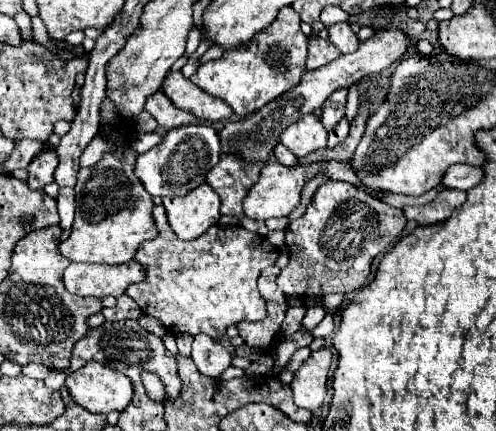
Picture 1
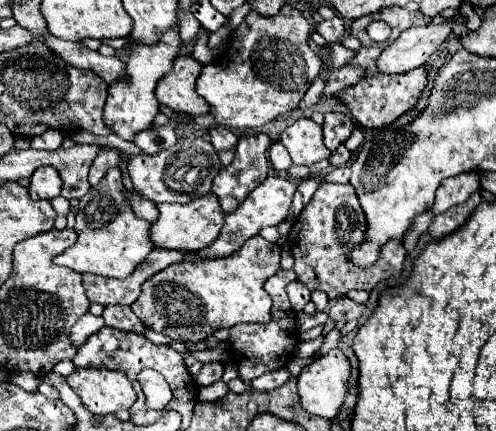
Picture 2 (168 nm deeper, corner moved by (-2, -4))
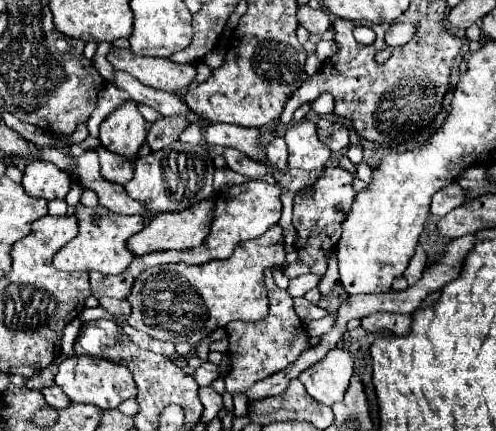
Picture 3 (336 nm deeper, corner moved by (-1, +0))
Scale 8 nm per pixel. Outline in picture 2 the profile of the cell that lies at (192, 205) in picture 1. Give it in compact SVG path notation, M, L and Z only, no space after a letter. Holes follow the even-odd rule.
M213 192L201 196L199 200L191 200L191 204L159 204L157 208L159 218L149 228L149 238L155 248L197 252L205 246L211 246L225 224L225 212L219 204L219 198Z

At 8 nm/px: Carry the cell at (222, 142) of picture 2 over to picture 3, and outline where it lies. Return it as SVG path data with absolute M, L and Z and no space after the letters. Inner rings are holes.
M226 148L226 150L224 150L224 158L226 158L226 164L228 164L234 172L238 172L238 174L242 174L242 176L260 178L260 176L264 176L266 172L270 172L264 164L248 158L244 152L238 152L238 148Z

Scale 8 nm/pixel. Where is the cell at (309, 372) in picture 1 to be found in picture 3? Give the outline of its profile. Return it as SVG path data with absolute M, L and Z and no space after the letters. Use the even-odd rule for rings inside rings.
M344 348L330 350L320 362L306 368L298 380L306 392L320 404L332 406L344 398L348 382L354 374L354 360Z

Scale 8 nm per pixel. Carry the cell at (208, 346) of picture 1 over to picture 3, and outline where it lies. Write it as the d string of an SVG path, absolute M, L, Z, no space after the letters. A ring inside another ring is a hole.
M204 362L196 372L194 372L194 378L200 386L210 386L216 378L220 376L220 368L212 362Z

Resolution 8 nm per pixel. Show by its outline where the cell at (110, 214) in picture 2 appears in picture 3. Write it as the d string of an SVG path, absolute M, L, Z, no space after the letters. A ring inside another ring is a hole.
M78 202L74 216L78 220L80 234L54 256L54 268L62 272L96 270L102 274L122 274L126 266L130 266L130 262L134 260L134 254L126 248L126 240L144 228L144 218L142 216L120 216L120 214L110 212L108 208L102 208L100 204L94 208L88 208L82 202Z

